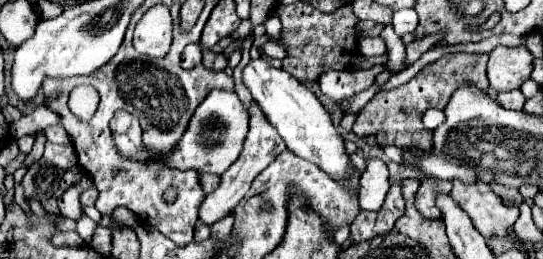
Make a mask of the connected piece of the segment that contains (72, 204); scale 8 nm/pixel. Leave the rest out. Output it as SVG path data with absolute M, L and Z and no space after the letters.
M88 174L82 176L82 180L74 186L70 186L68 190L64 190L60 196L58 196L58 204L60 204L60 212L72 220L77 220L83 213L83 208L78 207L78 198L80 198L80 192L84 192L84 188L88 188L88 184L94 186L92 178Z

